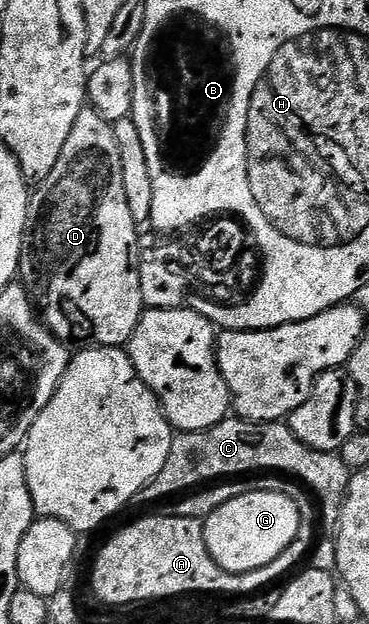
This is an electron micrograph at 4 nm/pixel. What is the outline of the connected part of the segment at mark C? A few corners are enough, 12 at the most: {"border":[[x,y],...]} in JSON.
{"border":[[227,418],[177,432],[136,503],[246,474],[296,478],[319,501],[311,567],[333,572],[351,473],[288,423]]}

